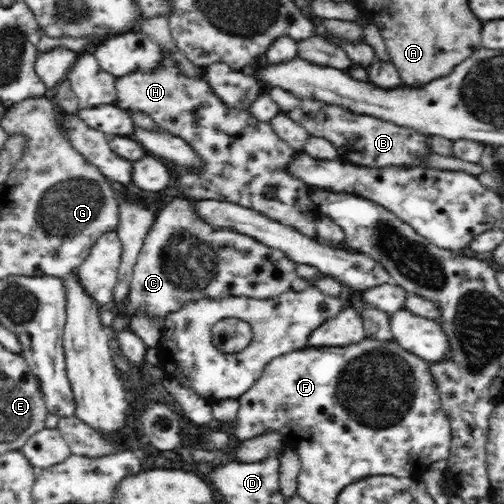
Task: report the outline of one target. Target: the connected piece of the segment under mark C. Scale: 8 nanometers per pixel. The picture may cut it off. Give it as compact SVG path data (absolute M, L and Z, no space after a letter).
M174 198L170 206L159 212L152 228L145 235L143 246L134 266L126 304L125 320L132 317L156 317L163 324L165 318L173 311L199 299L220 300L228 297L246 297L271 299L291 289L292 281L297 277L297 263L289 259L281 250L264 245L251 236L237 233L228 228L215 228L198 216L193 202Z

